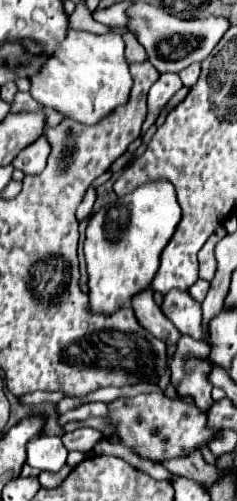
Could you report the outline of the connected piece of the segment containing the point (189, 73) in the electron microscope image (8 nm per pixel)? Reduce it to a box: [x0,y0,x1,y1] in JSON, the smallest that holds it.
[179,63,201,85]

